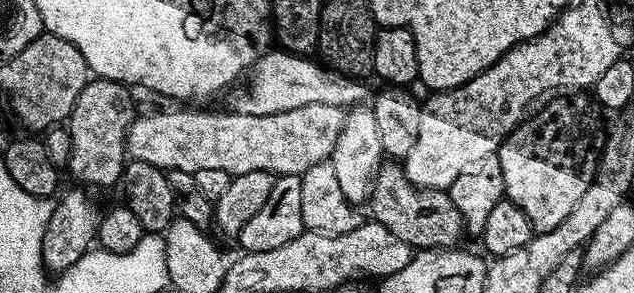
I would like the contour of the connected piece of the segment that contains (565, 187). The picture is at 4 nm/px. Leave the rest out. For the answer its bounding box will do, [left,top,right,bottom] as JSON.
[496,94,607,233]

